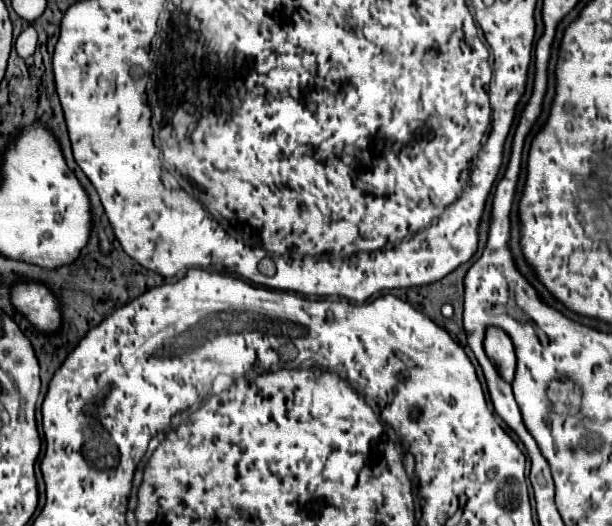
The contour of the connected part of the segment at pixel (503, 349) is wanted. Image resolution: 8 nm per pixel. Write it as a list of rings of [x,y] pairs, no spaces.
[[[489,326],[485,332],[483,344],[485,344],[487,356],[497,366],[497,372],[503,376],[503,380],[511,382],[515,376],[515,366],[517,366],[511,338],[499,326]]]

